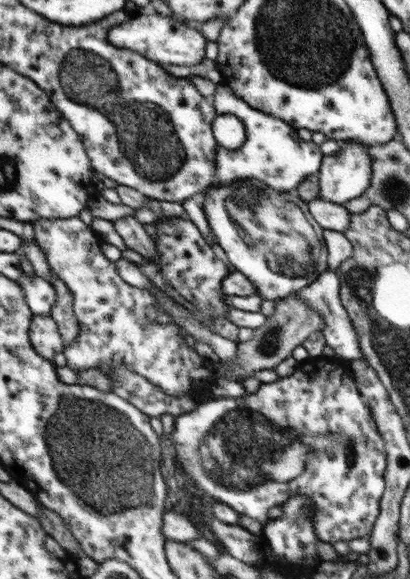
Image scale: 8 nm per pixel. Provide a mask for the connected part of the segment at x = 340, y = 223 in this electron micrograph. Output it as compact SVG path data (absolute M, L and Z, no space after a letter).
M318 197L308 202L308 206L312 217L325 231L332 230L344 233L349 228L351 213L344 205Z

